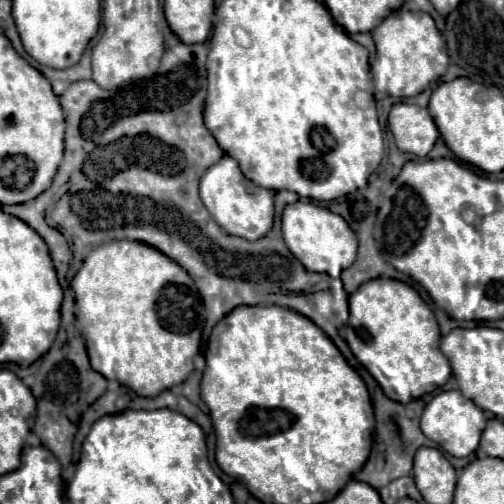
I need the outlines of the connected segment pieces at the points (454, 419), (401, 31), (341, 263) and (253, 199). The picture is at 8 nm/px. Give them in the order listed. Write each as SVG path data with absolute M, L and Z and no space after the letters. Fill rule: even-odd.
M450 390L450 392L440 392L436 394L424 408L424 414L420 418L420 428L422 432L434 440L444 452L450 456L468 456L478 448L480 434L486 426L484 412L468 398L460 394L460 390Z
M398 10L390 14L372 32L376 42L376 60L372 64L372 80L378 92L388 96L416 96L424 92L432 80L440 78L448 68L446 42L434 20L426 12ZM438 64L438 72L436 72Z
M294 202L284 208L282 214L282 234L290 252L304 264L310 272L326 272L332 278L340 278L342 270L354 264L358 238L346 220L338 214L332 214L328 208L316 206L312 202Z
M224 156L220 162L210 166L200 178L202 184L202 202L208 208L210 216L232 236L240 236L246 240L258 240L266 236L274 222L274 192L252 184L240 172L238 162L230 156Z

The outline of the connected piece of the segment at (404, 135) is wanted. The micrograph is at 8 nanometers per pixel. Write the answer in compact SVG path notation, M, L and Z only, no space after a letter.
M394 104L388 116L388 126L394 134L396 146L402 152L410 152L420 158L432 150L438 138L438 128L428 110L416 104Z

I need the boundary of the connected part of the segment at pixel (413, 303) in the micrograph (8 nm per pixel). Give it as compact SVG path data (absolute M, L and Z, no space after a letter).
M374 278L350 294L349 303L349 324L358 336L350 350L378 380L390 400L408 404L410 398L420 398L446 384L450 366L438 350L438 324L430 308L410 286L390 278Z

